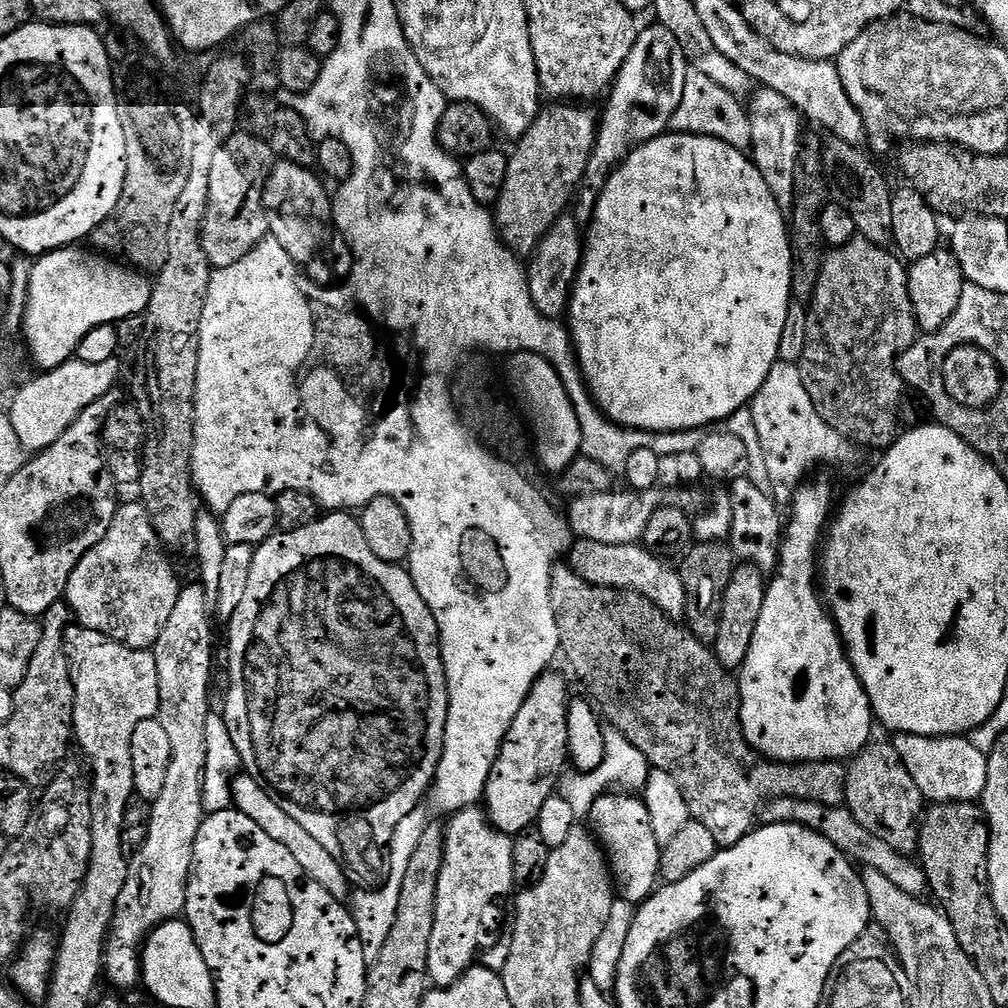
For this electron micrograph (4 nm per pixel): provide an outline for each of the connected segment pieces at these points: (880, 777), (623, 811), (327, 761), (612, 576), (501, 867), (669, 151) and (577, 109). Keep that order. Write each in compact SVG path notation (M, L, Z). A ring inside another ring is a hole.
M870 742L847 765L848 777L844 783L844 804L870 834L878 834L882 842L890 842L894 850L905 854L917 851L920 843L920 822L926 808L924 796L914 786L910 770L902 766L895 743Z
M605 794L599 796L592 804L590 820L596 823L594 827L595 835L598 837L599 843L602 845L603 851L606 853L610 875L614 881L615 891L618 893L619 899L639 906L656 891L658 881L660 880L660 849L661 845L654 838L654 830L652 829L652 819L648 813L648 804L640 801L636 794L620 794L624 796L616 796L617 794Z
M332 510L321 515L310 525L292 531L277 531L267 540L263 540L261 544L255 545L254 549L247 589L243 594L242 602L238 602L238 610L226 624L226 628L228 628L228 693L224 696L224 709L222 709L226 730L230 730L230 738L234 738L234 750L238 750L243 771L247 775L253 776L260 783L260 788L266 790L266 794L270 794L270 798L274 798L274 802L278 802L278 806L282 806L282 810L286 810L286 814L290 814L290 818L294 818L294 822L298 822L298 826L302 826L306 830L306 834L311 834L319 844L326 846L326 850L330 850L330 854L334 854L334 858L344 867L344 872L353 885L371 885L373 883L371 880L375 876L383 877L388 871L388 854L392 847L394 830L398 830L398 822L402 822L402 818L406 818L406 814L410 814L410 810L421 807L428 789L432 787L432 782L436 779L436 771L440 765L440 755L444 749L446 718L448 717L448 683L440 653L438 622L434 622L434 614L430 610L430 606L426 606L426 602L422 602L422 594L418 594L418 586L414 586L407 567L382 562L382 558L378 558L378 554L374 554L374 550L370 550L370 546L366 542L366 534L362 534L359 519L347 511Z
M577 539L567 549L567 556L567 567L578 574L578 578L603 588L622 588L626 592L642 594L650 598L650 602L654 602L654 606L658 606L674 622L683 617L686 610L686 590L679 571L675 567L667 568L664 565L667 563L661 557L649 552L639 543L607 544Z
M483 807L462 808L453 816L456 817L444 828L444 861L438 874L436 921L428 950L428 978L437 988L449 988L467 968L473 967L484 911L514 888L513 837L499 832Z
M672 132L672 133L671 133L671 134L665 134L665 135L663 135L663 136L655 136L655 138L654 138L654 139L653 139L653 140L650 140L650 141L648 141L648 142L646 142L646 143L645 143L645 144L640 144L640 145L638 145L638 146L637 146L637 148L636 148L636 149L634 149L634 151L633 151L633 152L632 152L632 153L630 153L630 154L629 154L629 156L628 156L628 157L626 157L626 158L625 158L625 159L624 159L624 160L623 160L623 161L622 161L622 163L620 163L620 164L619 164L619 165L618 165L618 167L617 167L617 168L616 168L616 169L615 169L615 170L614 170L614 171L612 171L612 177L610 177L610 179L608 179L608 181L607 181L607 182L606 182L606 186L605 186L605 187L604 187L604 189L603 189L603 190L602 190L602 194L601 194L601 195L600 195L600 197L599 197L599 198L598 198L598 202L597 202L597 203L596 203L596 209L595 209L595 210L594 210L594 214L593 214L593 215L592 215L592 223L591 223L591 224L589 224L589 225L587 225L587 228L586 228L586 239L585 239L585 240L584 240L584 241L583 241L583 245L584 245L584 258L583 258L583 260L581 260L581 262L580 262L580 273L578 273L578 274L577 274L577 275L576 275L576 283L575 283L575 285L574 285L574 287L573 287L573 290L572 290L572 299L571 299L571 301L570 301L570 303L569 303L569 305L568 305L568 311L567 311L567 313L566 313L566 316L567 316L567 319L569 319L569 318L570 318L570 319L572 319L572 324L571 324L571 323L570 323L570 335L571 335L571 338L572 338L572 343L573 343L573 345L574 345L574 347L575 347L575 349L576 349L576 355L577 355L577 357L578 357L578 359L579 359L579 362L580 362L580 368L581 368L581 370L582 370L582 371L583 371L583 372L584 372L584 380L585 380L585 381L586 381L586 382L587 382L587 384L588 384L588 390L589 390L589 392L591 392L591 393L592 393L592 398L593 398L593 400L595 400L595 402L596 402L596 405L598 405L598 406L599 406L599 407L600 407L600 410L601 410L601 412L603 412L603 413L604 413L604 415L605 415L605 416L607 416L607 417L608 417L608 419L609 419L609 420L613 420L613 422L615 422L615 424L621 424L621 425L622 425L622 426L623 426L623 428L638 428L638 429L640 429L640 431L641 431L641 432L691 432L691 431L693 431L693 430L704 430L704 429L707 429L707 428L708 428L708 427L709 427L709 426L716 426L716 425L719 425L719 424L716 424L716 423L718 423L718 422L719 422L719 420L728 420L728 419L730 419L730 418L731 418L731 416L732 416L732 415L734 415L734 414L735 414L735 412L736 412L736 411L738 411L738 410L739 410L739 408L744 408L744 409L747 409L747 408L748 408L748 407L749 407L749 405L751 405L751 402L752 402L752 400L753 400L753 398L754 398L754 397L755 397L755 396L756 396L756 395L757 395L757 394L758 394L758 390L762 390L762 382L766 382L766 374L770 374L770 370L771 370L771 369L772 369L772 367L773 367L773 366L775 366L775 365L776 365L776 364L777 364L777 362L778 362L778 361L779 361L779 360L780 360L780 354L779 354L779 343L780 343L780 341L781 341L781 339L782 339L782 330L783 330L783 327L784 327L784 326L785 326L785 325L786 325L786 320L787 320L787 310L788 310L788 307L790 307L790 305L791 305L791 304L792 304L792 302L793 302L793 301L794 301L794 297L793 297L793 294L792 294L792 247L791 247L791 246L790 246L790 242L789 242L789 241L788 241L788 225L787 225L787 223L786 223L786 213L784 213L784 212L783 212L783 210L782 210L782 209L781 209L781 208L780 208L780 207L779 207L779 206L778 206L778 202L777 202L777 201L776 201L776 199L775 199L775 198L774 198L774 194L770 194L770 186L766 186L766 182L765 182L765 181L764 181L764 179L763 179L763 178L762 178L762 174L761 174L761 173L760 173L760 172L759 172L759 170L758 170L758 169L756 169L756 165L755 165L755 164L753 164L753 163L752 163L752 161L751 161L751 159L749 159L749 157L748 157L748 156L747 156L747 155L745 155L745 153L744 153L744 152L743 152L743 151L741 151L741 149L738 149L738 148L735 148L735 147L734 147L734 146L730 146L730 145L729 145L729 144L727 144L727 143L726 143L726 142L722 142L722 141L721 141L721 140L715 140L715 139L714 139L714 138L710 138L710 137L709 137L709 136L692 136L692 135L691 135L691 134L689 134L689 132Z
M552 102L548 105L541 107L540 113L534 118L534 122L526 130L526 134L522 134L515 141L516 149L511 149L508 165L506 166L506 182L502 186L502 194L496 199L494 205L494 219L496 221L496 230L500 234L500 239L504 241L504 245L510 249L510 251L515 252L517 256L521 258L531 257L532 253L535 252L536 247L539 246L540 240L544 237L550 226L554 224L557 217L563 215L567 208L564 208L573 203L574 197L583 181L584 171L586 170L586 162L590 160L590 154L594 148L594 142L596 141L596 129L598 127L598 116L594 111L591 112L591 107L581 106L576 102Z

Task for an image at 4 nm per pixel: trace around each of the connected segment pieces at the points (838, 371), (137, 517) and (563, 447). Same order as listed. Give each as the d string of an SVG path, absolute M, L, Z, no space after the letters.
M857 235L855 240L825 255L818 286L807 305L805 349L798 361L802 386L806 386L810 402L814 402L814 410L822 414L822 422L826 422L830 430L838 430L838 434L857 447L879 450L886 450L898 435L900 397L905 395L906 385L900 378L897 364L900 355L918 339L916 315L908 289L908 268L899 255L888 251L885 245Z
M121 503L114 514L114 522L110 522L110 530L106 530L106 538L98 542L74 566L74 574L70 574L66 603L72 610L75 623L82 628L98 630L98 634L106 634L106 638L114 638L120 644L131 648L155 649L162 630L166 630L166 622L170 622L170 613L180 597L182 581L176 577L176 568L172 565L169 549L158 538L154 526L150 522L148 512L143 503Z
M513 352L507 360L508 380L516 395L515 403L530 429L530 436L534 441L534 456L536 452L541 466L548 472L567 472L576 457L581 455L582 432L578 426L578 414L574 414L570 394L566 394L566 386L558 370L554 370L549 360L533 352Z

